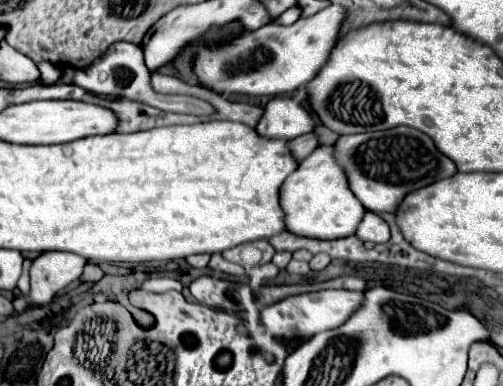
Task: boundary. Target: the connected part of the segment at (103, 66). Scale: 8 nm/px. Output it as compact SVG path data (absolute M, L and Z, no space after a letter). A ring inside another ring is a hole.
M113 43L103 57L99 57L95 63L91 63L85 69L75 69L73 83L83 87L85 91L91 91L95 95L103 97L127 97L137 103L151 105L161 111L171 111L171 113L189 113L189 115L205 115L211 117L215 107L203 99L197 97L185 97L185 95L159 95L151 87L151 71L145 67L143 50L133 43Z

